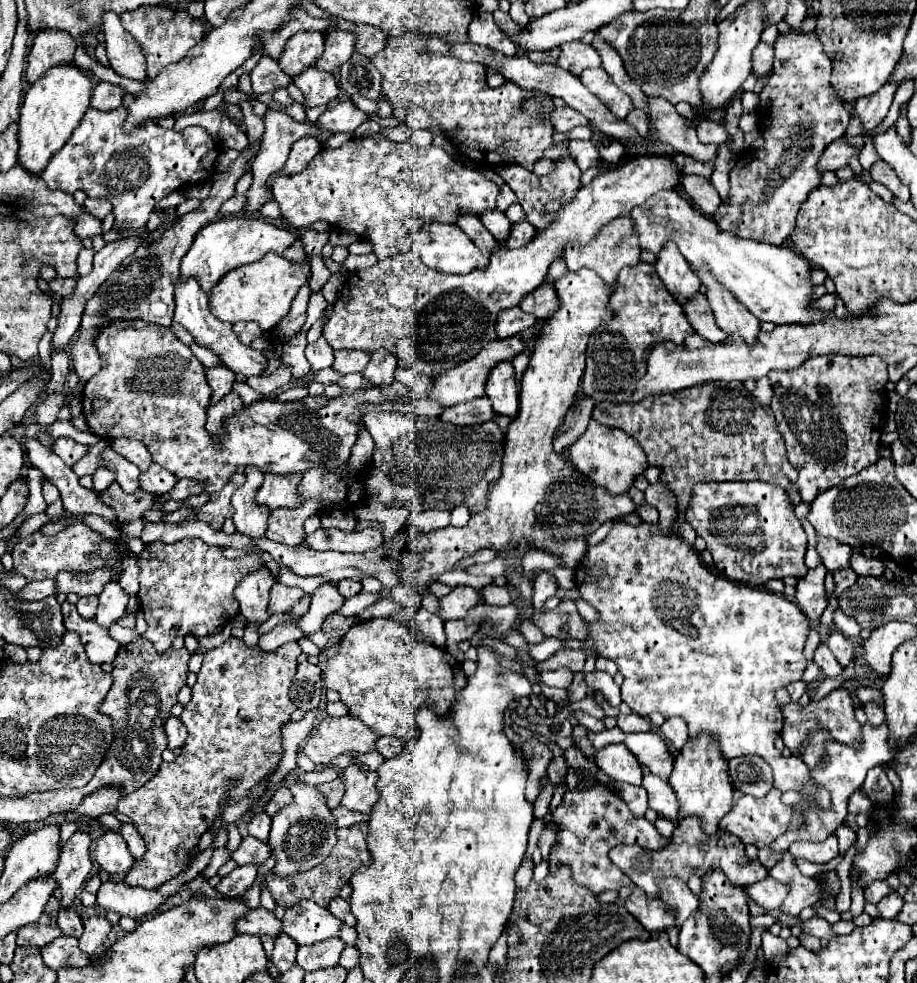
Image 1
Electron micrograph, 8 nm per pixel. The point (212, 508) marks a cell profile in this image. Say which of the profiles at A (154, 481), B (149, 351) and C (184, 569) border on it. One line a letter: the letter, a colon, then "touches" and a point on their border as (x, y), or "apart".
A: apart
B: touches (225, 485)
C: apart

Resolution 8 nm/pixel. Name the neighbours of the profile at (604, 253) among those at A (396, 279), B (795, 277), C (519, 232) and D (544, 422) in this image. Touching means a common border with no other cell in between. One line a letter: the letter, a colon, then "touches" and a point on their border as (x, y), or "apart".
A: touches (595, 235)
B: touches (633, 232)
C: apart
D: touches (595, 272)

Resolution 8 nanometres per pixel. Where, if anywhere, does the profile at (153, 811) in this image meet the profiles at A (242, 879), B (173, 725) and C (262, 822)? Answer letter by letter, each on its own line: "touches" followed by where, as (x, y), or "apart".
A: apart
B: touches (186, 731)
C: apart

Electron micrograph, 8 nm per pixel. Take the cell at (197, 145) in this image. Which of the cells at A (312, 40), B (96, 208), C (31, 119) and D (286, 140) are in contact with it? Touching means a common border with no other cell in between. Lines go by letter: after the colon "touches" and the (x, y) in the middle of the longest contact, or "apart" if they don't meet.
A: apart
B: touches (103, 200)
C: touches (66, 141)
D: apart

